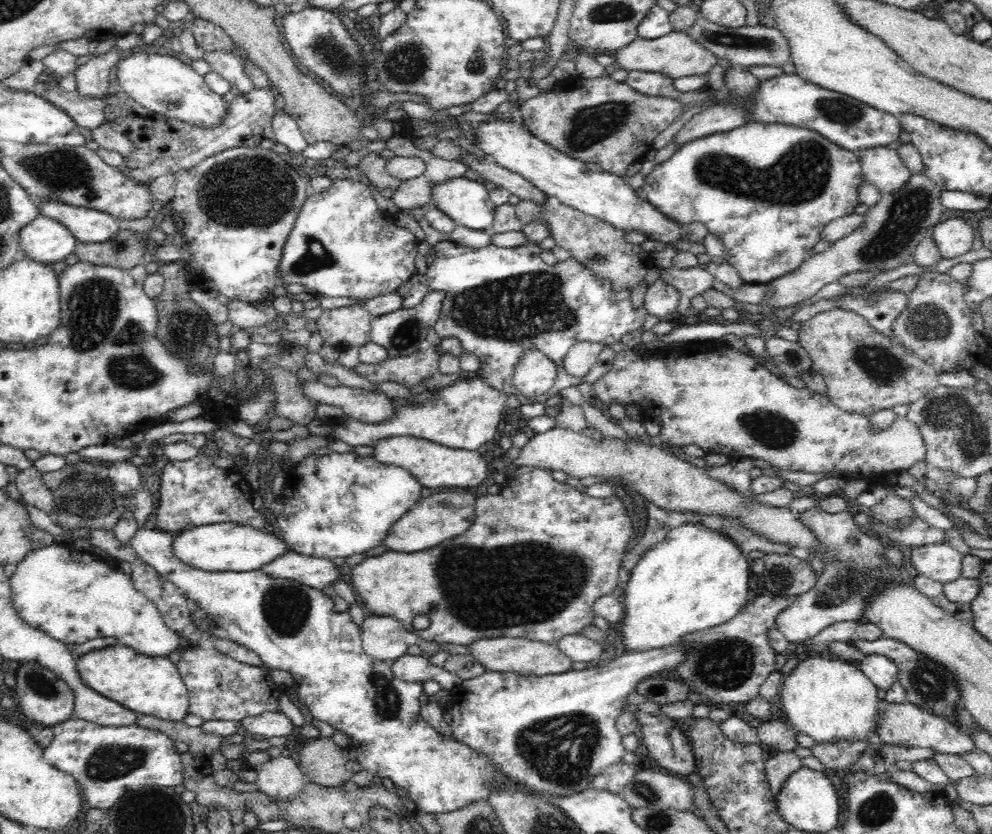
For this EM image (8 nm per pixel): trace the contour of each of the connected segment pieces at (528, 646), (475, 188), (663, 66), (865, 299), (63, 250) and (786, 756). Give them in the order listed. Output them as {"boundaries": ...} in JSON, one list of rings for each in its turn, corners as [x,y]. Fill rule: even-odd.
{"boundaries":[[[[510,637],[484,638],[468,645],[468,648],[473,658],[476,658],[488,671],[546,676],[564,674],[572,670],[572,659],[562,653],[557,645],[546,642]]],[[[464,176],[439,182],[432,187],[430,206],[435,206],[456,225],[470,230],[490,231],[495,219],[495,204],[480,180]]],[[[673,31],[671,34],[655,40],[636,38],[636,41],[628,47],[607,55],[612,56],[616,61],[614,65],[616,69],[624,69],[628,72],[631,70],[659,72],[672,79],[694,76],[694,74],[696,76],[704,76],[718,64],[716,55],[688,37],[688,34],[684,31]]],[[[866,284],[866,288],[862,288],[862,286],[854,286],[854,288],[848,288],[848,292],[846,292],[846,294],[839,294],[837,296],[832,296],[830,298],[822,298],[812,304],[803,305],[796,312],[794,312],[794,314],[792,314],[790,319],[796,321],[799,324],[802,324],[802,322],[808,320],[810,317],[814,316],[815,314],[820,314],[820,312],[826,312],[826,310],[832,310],[833,308],[842,308],[844,310],[850,310],[851,312],[859,314],[859,316],[864,317],[878,332],[882,332],[882,334],[890,334],[890,332],[892,332],[890,336],[894,338],[893,331],[891,330],[891,326],[894,324],[894,321],[896,321],[896,318],[898,318],[898,316],[900,316],[900,314],[905,310],[906,306],[908,306],[908,294],[906,294],[906,292],[888,292],[888,290],[884,290],[884,286],[882,286],[882,288],[868,288],[868,284]]],[[[38,215],[30,224],[20,230],[19,248],[35,262],[64,261],[73,254],[77,238],[72,231],[58,219]]],[[[773,752],[766,761],[765,773],[770,783],[770,791],[774,795],[774,801],[777,802],[777,794],[783,782],[795,770],[803,767],[803,758],[796,753]]]]}

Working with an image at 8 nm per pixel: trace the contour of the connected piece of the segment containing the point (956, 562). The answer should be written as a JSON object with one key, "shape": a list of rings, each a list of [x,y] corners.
{"shape":[[[946,542],[912,547],[910,560],[919,574],[944,585],[962,577],[962,556]]]}

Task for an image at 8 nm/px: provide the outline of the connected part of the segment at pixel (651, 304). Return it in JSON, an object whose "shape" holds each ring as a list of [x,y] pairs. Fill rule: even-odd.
{"shape":[[[658,279],[648,286],[644,298],[644,309],[648,316],[654,314],[660,320],[674,314],[680,302],[680,293],[666,281]]]}

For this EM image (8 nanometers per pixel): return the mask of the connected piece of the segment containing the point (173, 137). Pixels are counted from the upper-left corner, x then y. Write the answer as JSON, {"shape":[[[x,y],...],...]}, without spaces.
{"shape":[[[274,85],[254,87],[250,92],[234,98],[232,102],[226,102],[229,116],[220,127],[214,129],[198,129],[171,116],[152,113],[124,91],[106,94],[102,99],[106,103],[104,111],[107,124],[114,131],[126,135],[134,145],[134,152],[124,158],[122,170],[136,182],[149,184],[152,179],[195,167],[204,159],[225,150],[236,147],[265,147],[276,142],[272,122],[278,114],[274,105],[274,98],[278,94],[280,89]]]}

